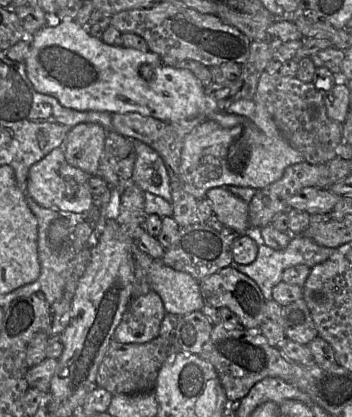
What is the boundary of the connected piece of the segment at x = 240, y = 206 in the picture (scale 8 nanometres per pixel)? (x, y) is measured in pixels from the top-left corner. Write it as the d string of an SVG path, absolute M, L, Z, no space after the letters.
M225 187L211 188L205 198L211 202L213 212L224 226L240 235L250 234L249 204Z

